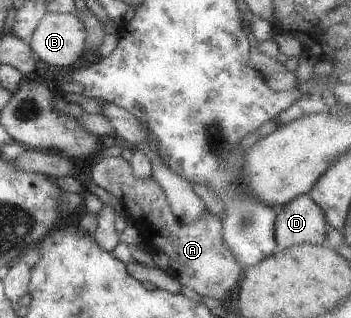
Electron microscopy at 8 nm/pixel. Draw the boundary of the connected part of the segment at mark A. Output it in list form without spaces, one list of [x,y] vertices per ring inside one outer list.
[[[120,156],[102,157],[87,166],[89,179],[117,198],[123,207],[126,220],[136,222],[139,238],[149,252],[160,250],[167,254],[168,266],[165,273],[180,286],[196,292],[198,296],[207,296],[220,300],[228,290],[236,287],[242,270],[233,259],[220,234],[221,223],[216,216],[205,211],[194,222],[185,223],[171,213],[168,201],[160,185],[151,177],[138,178],[130,170],[129,162]]]

